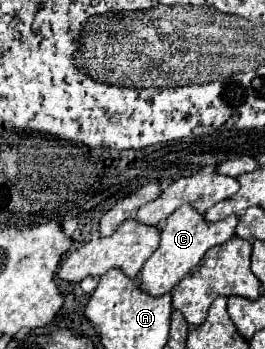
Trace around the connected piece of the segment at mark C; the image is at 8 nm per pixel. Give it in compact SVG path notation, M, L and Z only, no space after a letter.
M183 205L171 217L167 217L163 229L161 229L161 243L159 249L151 255L149 261L145 261L141 269L141 289L153 295L169 293L205 255L207 249L221 245L235 237L235 227L239 223L239 215L229 215L219 223L207 223L205 215L199 213L193 205Z

